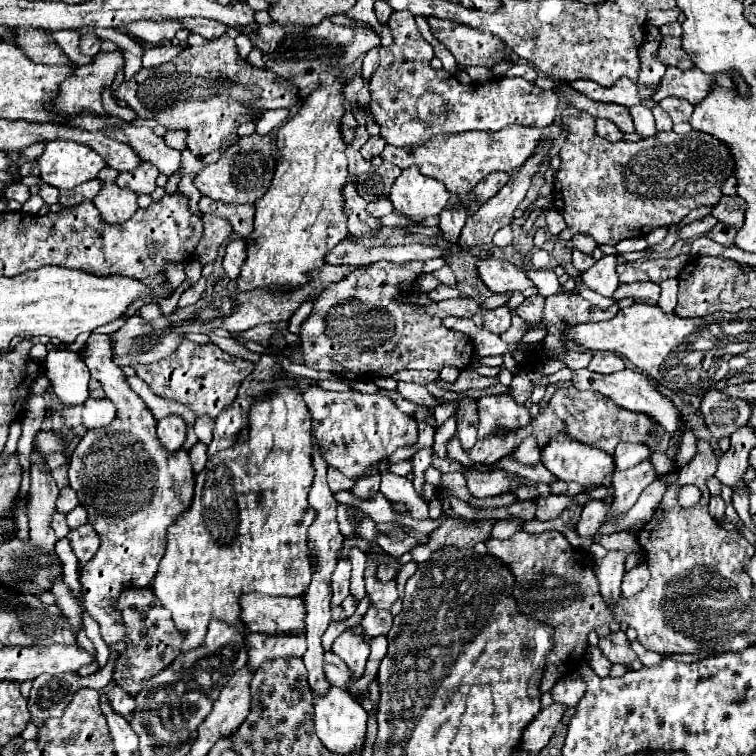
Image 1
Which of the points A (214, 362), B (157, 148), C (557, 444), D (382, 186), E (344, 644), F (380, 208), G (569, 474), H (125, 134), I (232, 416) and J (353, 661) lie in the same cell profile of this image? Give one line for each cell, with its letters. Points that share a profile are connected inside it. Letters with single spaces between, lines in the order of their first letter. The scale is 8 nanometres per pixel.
A
B H
C G
D
E J
F
I

